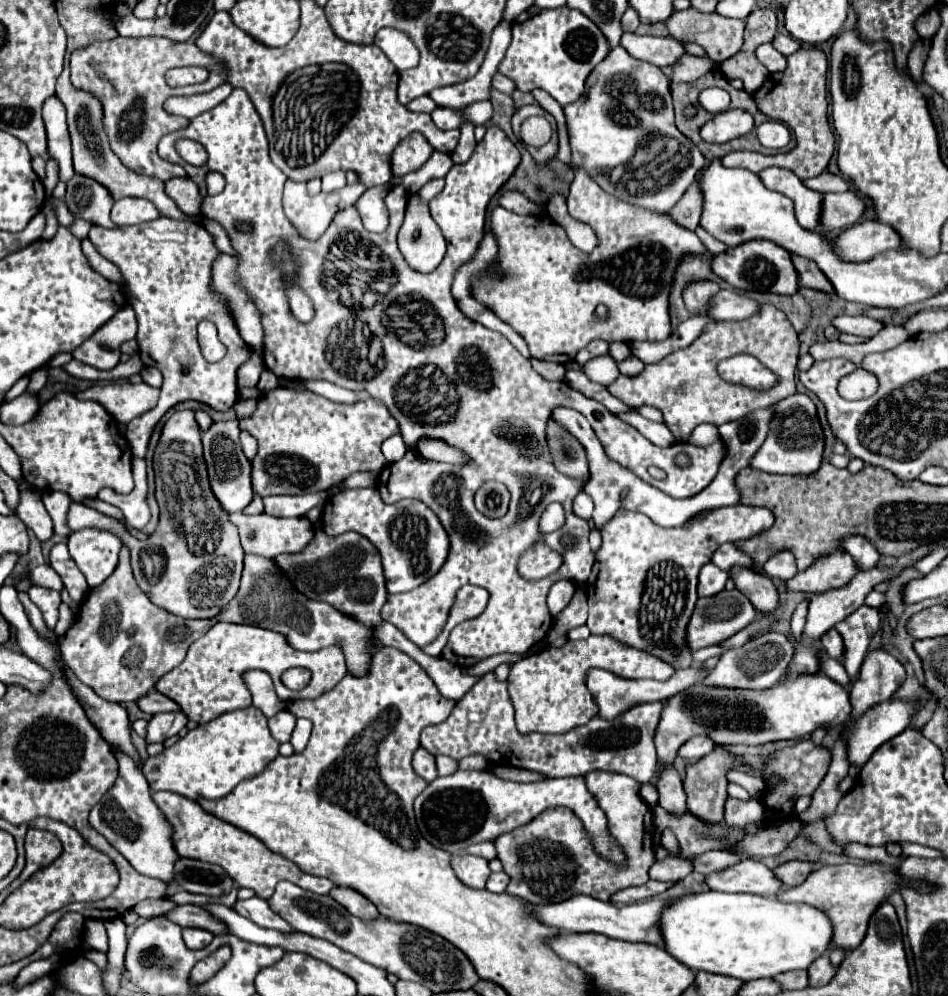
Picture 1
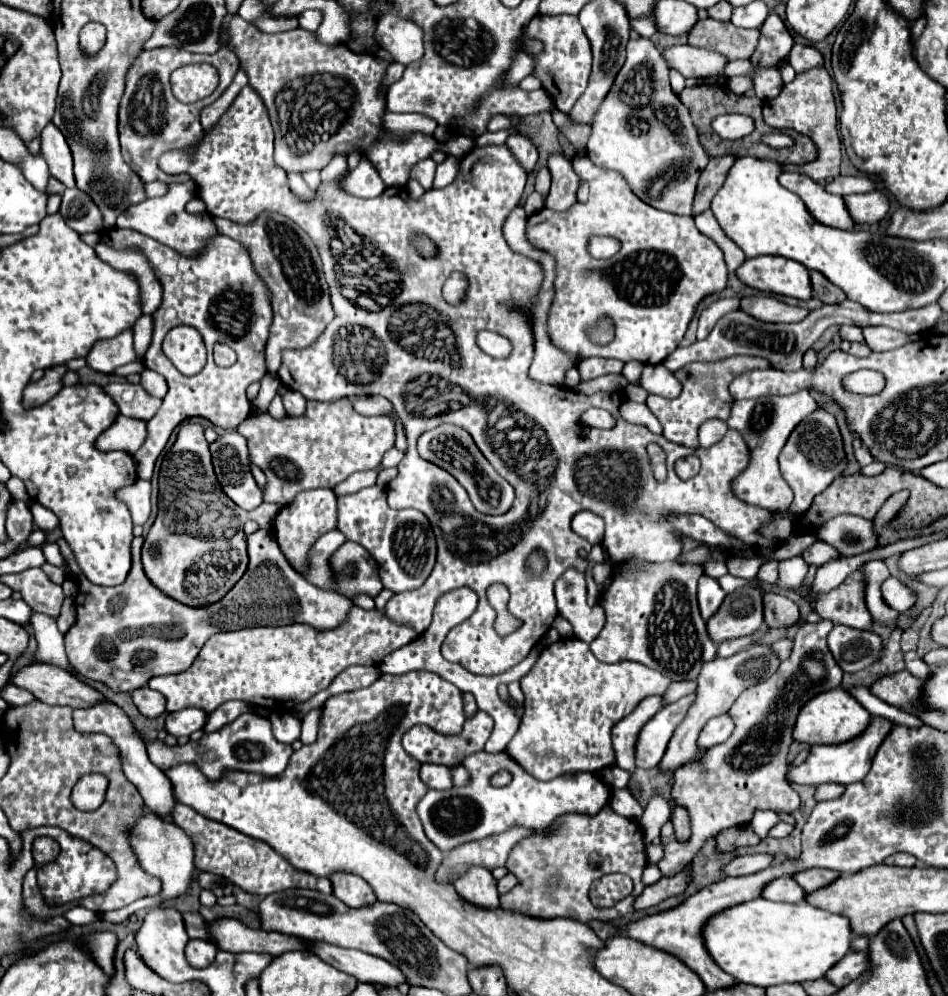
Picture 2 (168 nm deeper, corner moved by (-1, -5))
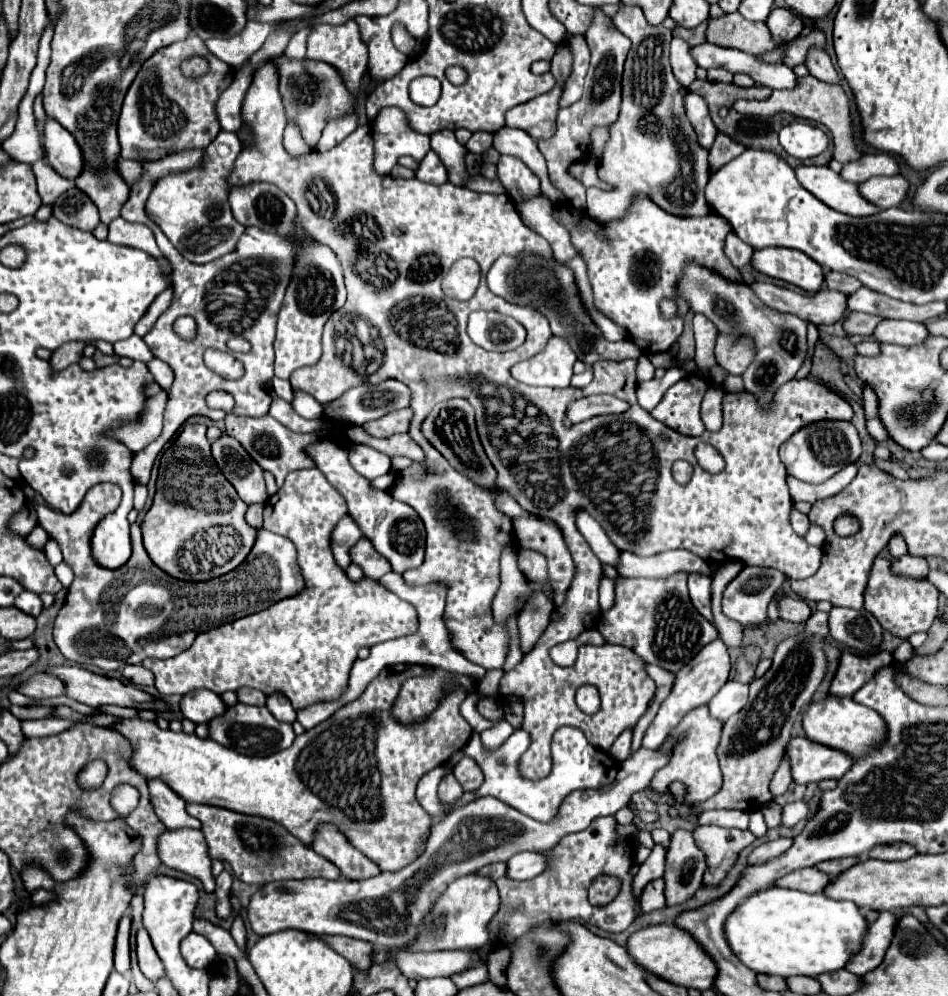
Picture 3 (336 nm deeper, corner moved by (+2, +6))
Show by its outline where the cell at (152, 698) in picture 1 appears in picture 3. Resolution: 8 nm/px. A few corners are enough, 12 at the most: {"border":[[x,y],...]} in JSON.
{"border":[[141,664],[121,668],[121,674],[135,686],[153,686],[151,670]]}

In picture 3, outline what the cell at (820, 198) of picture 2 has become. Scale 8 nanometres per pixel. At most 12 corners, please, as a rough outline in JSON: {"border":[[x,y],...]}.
{"border":[[799,166],[797,180],[823,204],[871,216],[855,182],[829,166]]}

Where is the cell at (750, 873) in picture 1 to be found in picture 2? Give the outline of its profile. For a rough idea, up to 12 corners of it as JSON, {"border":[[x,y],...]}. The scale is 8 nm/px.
{"border":[[784,875],[762,889],[768,901],[800,903],[804,891]]}

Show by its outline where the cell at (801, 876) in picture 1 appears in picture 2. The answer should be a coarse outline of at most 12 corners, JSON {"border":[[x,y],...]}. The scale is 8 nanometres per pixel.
{"border":[[810,869],[794,875],[806,893],[832,883],[840,873]]}

